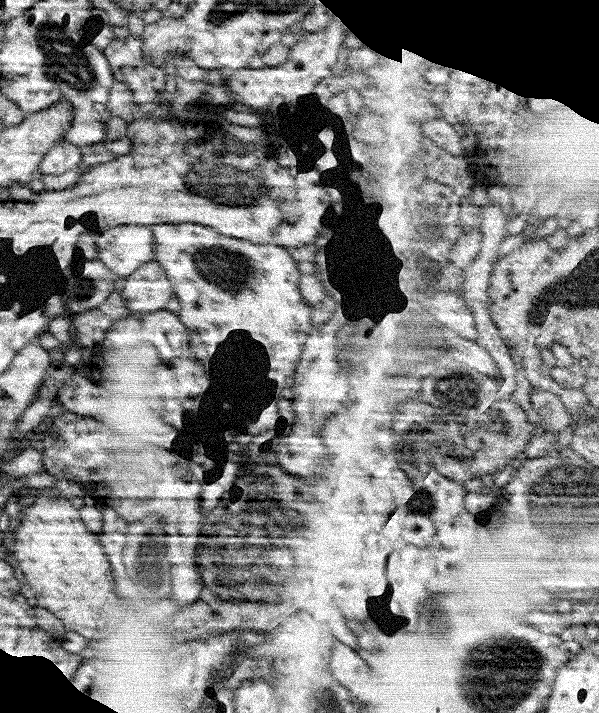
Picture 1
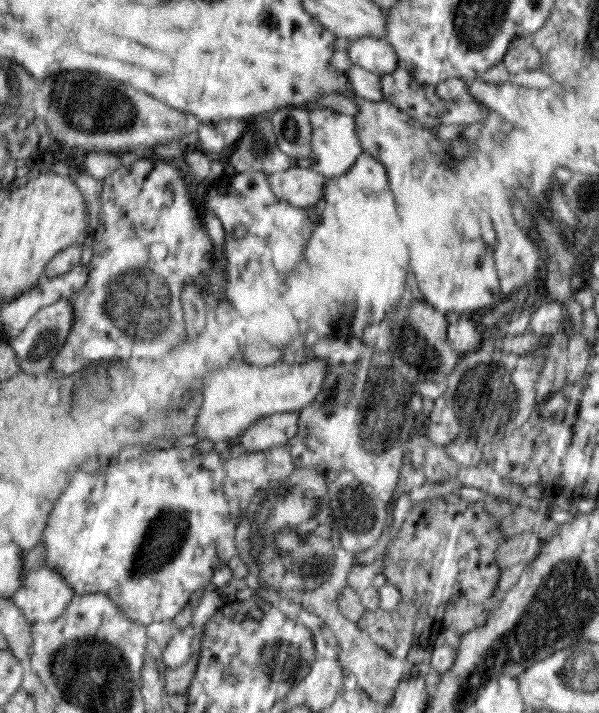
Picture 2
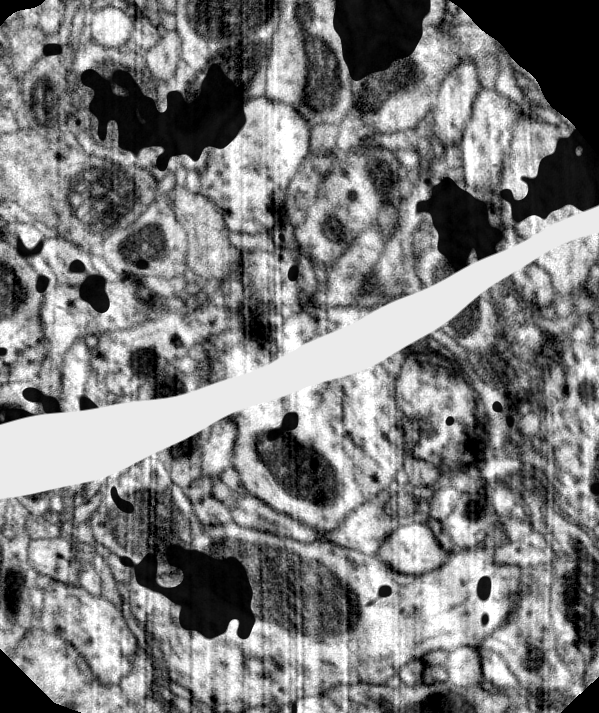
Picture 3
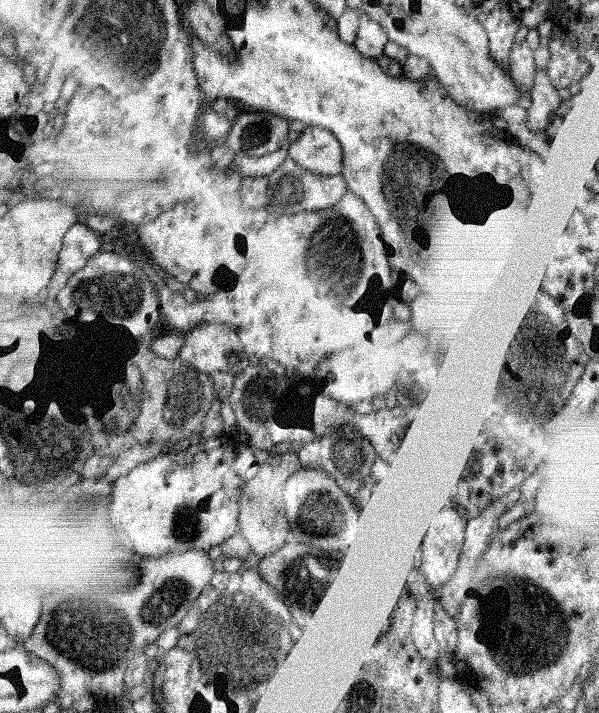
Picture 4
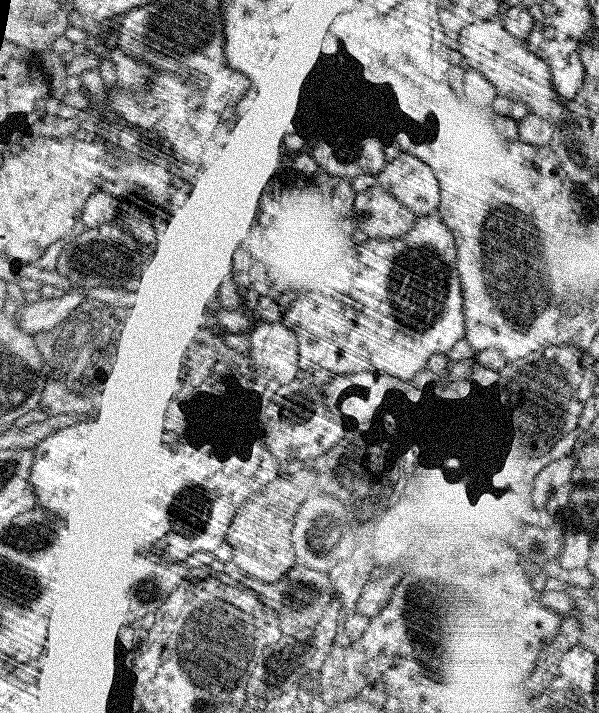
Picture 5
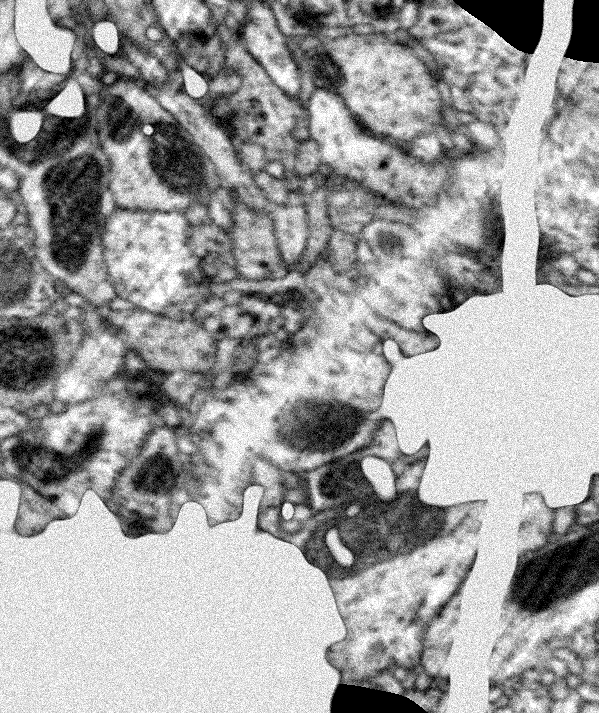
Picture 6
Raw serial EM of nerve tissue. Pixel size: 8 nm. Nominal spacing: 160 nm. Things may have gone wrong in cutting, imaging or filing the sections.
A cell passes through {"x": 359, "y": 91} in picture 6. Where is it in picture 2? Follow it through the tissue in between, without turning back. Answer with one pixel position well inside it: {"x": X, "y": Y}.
{"x": 46, "y": 215}

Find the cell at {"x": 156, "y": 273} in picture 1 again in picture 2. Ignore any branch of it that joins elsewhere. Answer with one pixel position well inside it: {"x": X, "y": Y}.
{"x": 299, "y": 186}

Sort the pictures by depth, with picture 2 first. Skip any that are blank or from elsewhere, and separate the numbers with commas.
2, 1, 5, 4, 3, 6

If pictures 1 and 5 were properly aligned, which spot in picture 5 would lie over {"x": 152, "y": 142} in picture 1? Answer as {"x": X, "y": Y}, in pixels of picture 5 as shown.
{"x": 524, "y": 173}

